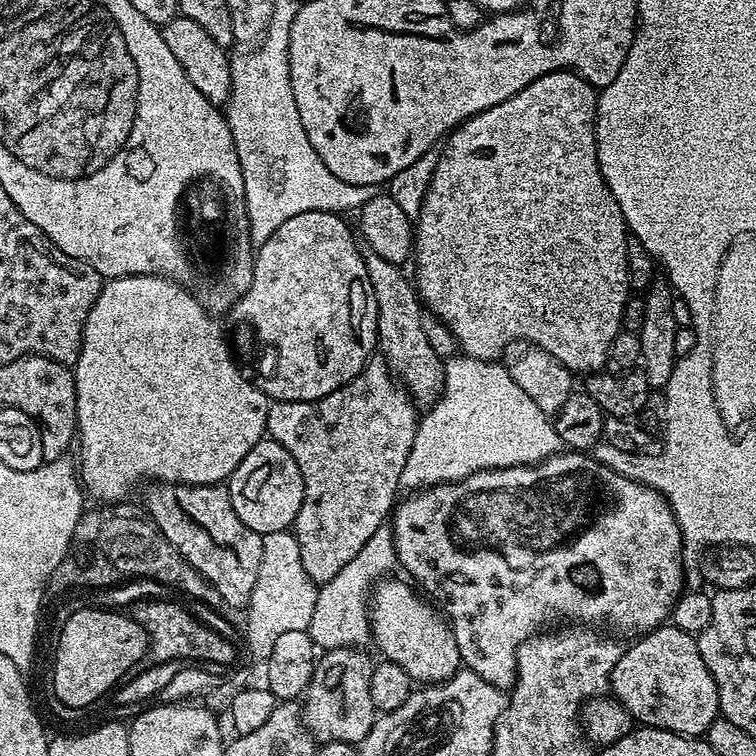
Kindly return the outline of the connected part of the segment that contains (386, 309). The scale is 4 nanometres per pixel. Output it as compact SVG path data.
M364 252L366 262L366 274L370 274L370 286L374 290L374 302L376 303L376 338L378 352L388 364L388 370L396 377L405 392L417 405L431 406L436 403L440 390L444 386L444 360L442 356L432 349L428 341L428 332L424 329L424 320L420 317L422 304L418 299L418 293L413 281L404 273L405 269L394 262L386 262L386 258L378 258L378 254Z

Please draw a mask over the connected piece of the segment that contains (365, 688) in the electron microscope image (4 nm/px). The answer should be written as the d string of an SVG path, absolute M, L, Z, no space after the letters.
M359 647L332 648L317 659L308 690L302 697L302 719L312 739L320 744L346 742L359 745L378 719L370 702L370 674L374 660Z

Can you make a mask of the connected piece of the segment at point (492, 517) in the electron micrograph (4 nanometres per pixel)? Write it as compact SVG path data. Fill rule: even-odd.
M561 450L556 455L543 460L541 464L523 464L513 468L491 468L485 472L470 474L465 480L453 480L451 484L434 484L430 488L419 489L415 494L409 496L412 496L409 500L401 499L395 505L390 516L392 541L396 547L396 559L399 567L401 569L404 567L413 576L411 579L442 609L443 615L452 625L452 633L458 642L458 654L463 667L467 671L478 674L478 678L482 678L482 682L490 682L490 686L495 688L511 689L512 685L516 683L516 649L525 640L530 640L537 635L543 629L540 627L550 623L555 616L561 616L564 620L576 619L572 621L579 622L584 626L609 628L609 630L604 630L620 638L625 638L624 636L639 638L645 632L652 632L661 627L671 617L676 600L685 591L684 543L682 542L680 526L672 512L672 507L668 505L668 499L654 486L649 486L639 480L631 480L618 474L612 468L601 466L593 455L575 450ZM596 484L600 487L601 498L608 503L600 512L600 528L596 525L595 510L584 508L588 504L584 492L594 491Z

